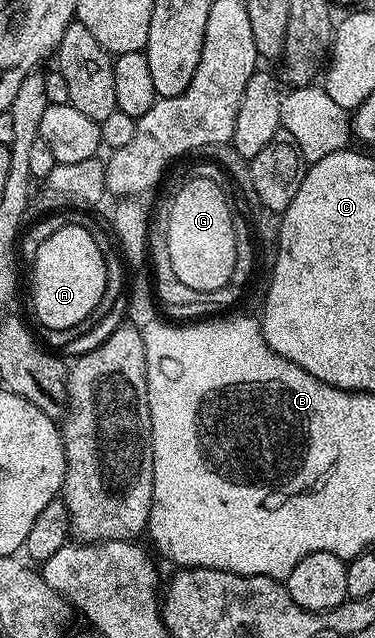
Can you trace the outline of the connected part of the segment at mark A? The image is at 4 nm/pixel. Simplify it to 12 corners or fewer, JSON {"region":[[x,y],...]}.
{"region":[[64,224],[39,246],[33,312],[55,334],[107,286],[95,238]]}

